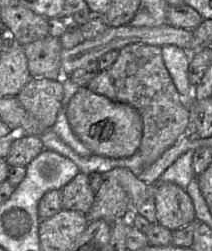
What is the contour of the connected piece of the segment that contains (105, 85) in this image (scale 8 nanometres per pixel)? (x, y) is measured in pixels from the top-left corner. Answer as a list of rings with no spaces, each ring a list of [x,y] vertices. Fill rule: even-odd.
[[[130,44],[123,47],[115,63],[98,73],[87,87],[112,101],[130,105],[139,112],[143,121],[139,152],[144,166],[158,160],[190,128],[191,113],[180,100],[159,46]]]

